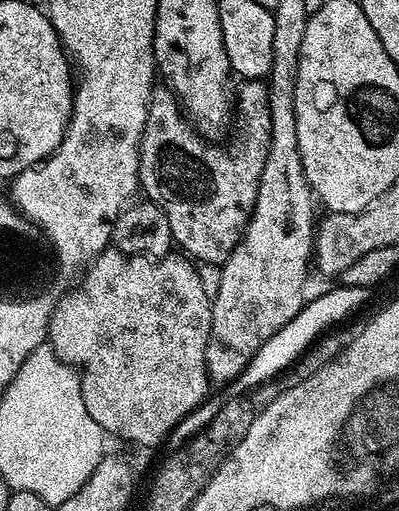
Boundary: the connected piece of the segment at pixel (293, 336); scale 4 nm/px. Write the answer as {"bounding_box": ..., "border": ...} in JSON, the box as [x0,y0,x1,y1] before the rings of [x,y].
{"bounding_box":[165,284,373,452],"border":[[[343,284],[336,285],[335,288],[321,294],[313,301],[308,300],[304,307],[293,317],[293,320],[288,324],[283,325],[277,333],[269,337],[261,345],[257,353],[254,354],[249,361],[249,365],[237,376],[236,379],[230,380],[222,388],[223,395],[212,394],[210,397],[204,399],[203,404],[197,409],[189,412],[185,418],[179,422],[171,434],[165,440],[165,447],[168,452],[181,449],[187,444],[187,440],[191,439],[201,429],[205,429],[205,425],[209,425],[209,421],[213,421],[213,417],[217,417],[217,413],[221,409],[221,405],[225,405],[229,399],[244,395],[245,392],[251,391],[257,385],[261,385],[265,381],[275,378],[282,374],[290,366],[294,366],[296,360],[300,358],[307,351],[312,343],[314,343],[320,335],[328,332],[331,327],[347,317],[351,316],[355,311],[359,310],[373,294],[372,288],[365,286],[345,286]]]}

